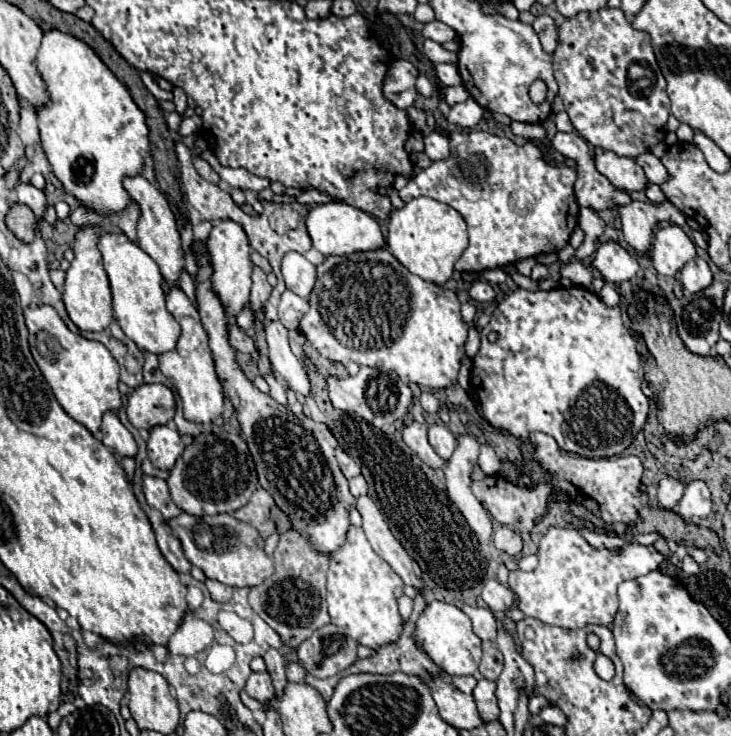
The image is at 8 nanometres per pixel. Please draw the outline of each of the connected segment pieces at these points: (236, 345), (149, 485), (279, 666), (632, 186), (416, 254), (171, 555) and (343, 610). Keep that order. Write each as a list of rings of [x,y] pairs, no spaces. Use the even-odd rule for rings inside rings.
[[[235,321],[229,323],[229,345],[235,349],[235,351],[243,351],[243,353],[249,353],[249,355],[255,355],[257,353],[257,347],[253,343],[253,339],[249,335],[245,335],[245,331],[241,331]]]
[[[143,475],[143,493],[145,493],[147,503],[151,507],[159,509],[165,519],[177,517],[181,513],[181,509],[171,501],[171,495],[169,495],[165,479],[153,477],[153,475]]]
[[[269,649],[263,659],[265,659],[267,671],[269,671],[271,679],[273,679],[275,695],[279,695],[279,691],[283,691],[283,687],[287,685],[287,677],[285,677],[285,663],[287,663],[287,659],[281,653],[277,653],[275,649]]]
[[[613,151],[593,155],[593,159],[597,171],[605,175],[617,189],[631,193],[631,191],[643,191],[647,187],[647,177],[633,159],[619,157]]]
[[[417,197],[403,209],[391,211],[387,247],[413,275],[435,285],[445,285],[453,275],[455,261],[467,249],[467,225],[453,207],[429,197]]]
[[[161,523],[161,527],[155,529],[155,535],[157,535],[157,545],[159,545],[163,557],[169,561],[169,565],[177,573],[191,573],[191,563],[183,555],[181,543],[171,535],[171,529],[165,523]]]
[[[349,527],[347,541],[329,559],[327,571],[327,605],[331,623],[343,627],[357,645],[383,647],[395,643],[403,631],[403,621],[397,609],[397,599],[403,595],[405,583],[389,563],[381,559],[369,545],[361,527]]]

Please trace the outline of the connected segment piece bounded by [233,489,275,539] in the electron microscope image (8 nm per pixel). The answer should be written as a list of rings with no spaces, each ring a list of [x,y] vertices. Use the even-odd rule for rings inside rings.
[[[257,489],[251,497],[251,501],[247,505],[243,505],[239,511],[235,511],[233,515],[239,519],[239,521],[245,521],[249,523],[251,527],[255,527],[259,531],[259,535],[263,539],[267,539],[273,531],[275,531],[275,525],[269,517],[269,509],[273,505],[273,499],[271,495],[265,491],[265,489]]]

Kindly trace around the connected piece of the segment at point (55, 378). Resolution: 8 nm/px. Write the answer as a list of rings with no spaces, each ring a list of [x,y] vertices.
[[[29,305],[23,315],[29,329],[29,345],[33,359],[37,361],[43,377],[51,385],[55,399],[69,417],[85,425],[91,433],[97,433],[101,427],[103,413],[121,407],[121,393],[117,389],[117,361],[103,343],[85,339],[83,335],[69,331],[65,321],[53,307]]]

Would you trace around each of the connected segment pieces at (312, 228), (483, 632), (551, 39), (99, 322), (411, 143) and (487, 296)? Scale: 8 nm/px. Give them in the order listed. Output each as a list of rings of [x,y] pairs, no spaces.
[[[345,203],[315,205],[313,209],[309,209],[305,225],[313,247],[323,255],[347,255],[355,251],[371,251],[371,249],[385,247],[385,239],[377,221],[369,213]]]
[[[465,605],[463,613],[471,619],[473,633],[481,641],[495,641],[495,637],[497,637],[497,625],[495,625],[495,617],[493,617],[493,613],[489,609]]]
[[[539,15],[535,19],[535,23],[533,23],[533,29],[535,29],[535,33],[537,33],[539,41],[541,41],[541,47],[549,55],[553,55],[553,51],[557,47],[557,27],[555,27],[553,19],[549,15]]]
[[[85,225],[75,233],[75,247],[73,247],[75,259],[71,261],[71,267],[69,267],[67,279],[65,279],[63,301],[65,301],[65,307],[67,307],[71,321],[81,331],[103,331],[113,321],[109,279],[107,279],[107,273],[103,269],[101,251],[97,249],[99,235],[101,235],[101,231],[93,225]]]
[[[413,131],[405,143],[405,150],[409,154],[424,151],[424,136],[419,131]]]
[[[477,281],[473,283],[473,287],[469,289],[469,297],[473,301],[481,301],[481,303],[489,303],[495,299],[495,291],[491,289],[491,285],[487,281]]]

